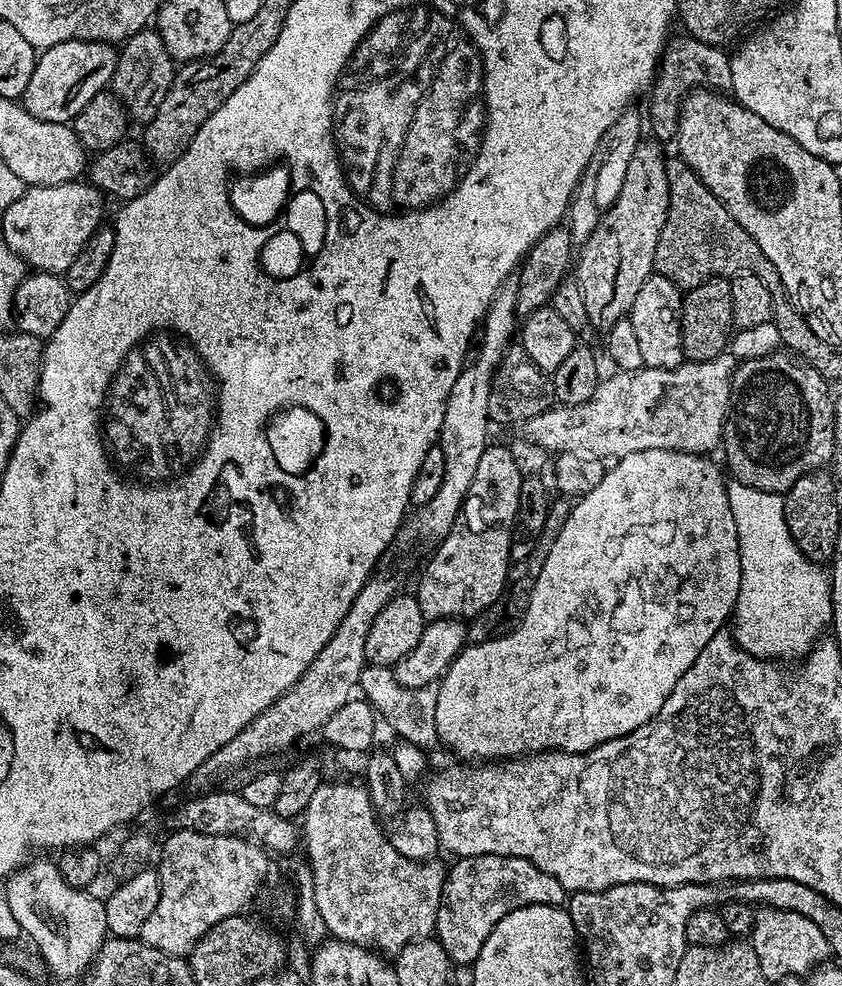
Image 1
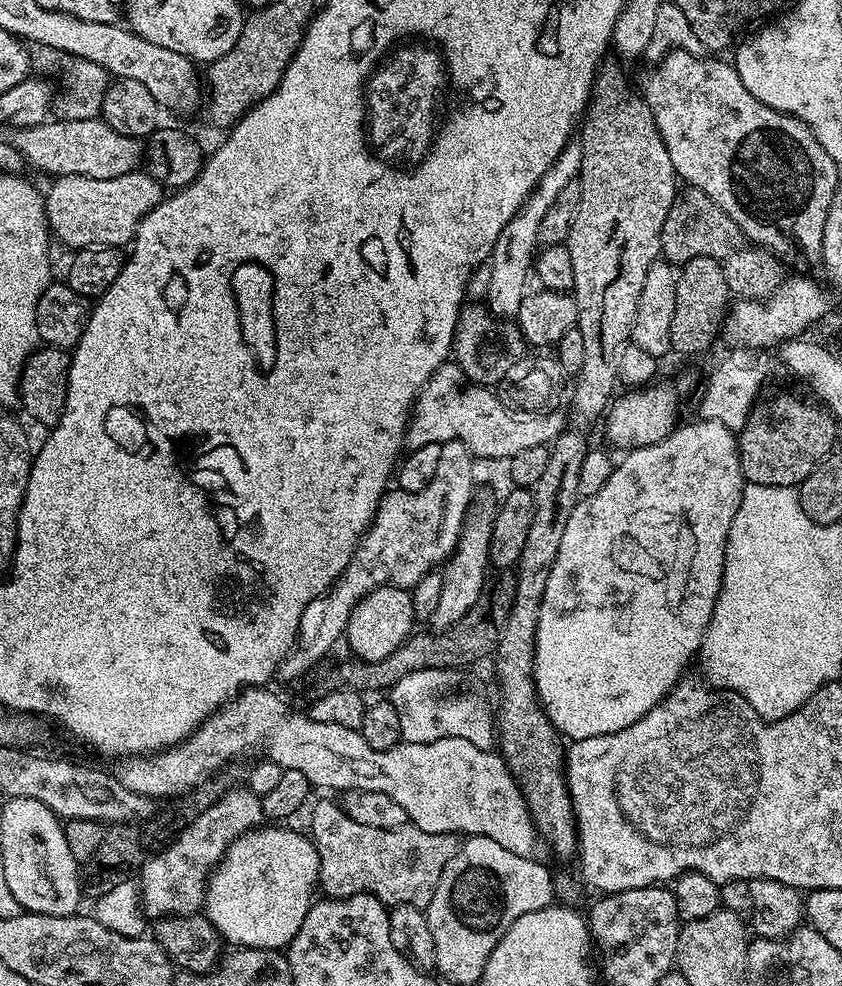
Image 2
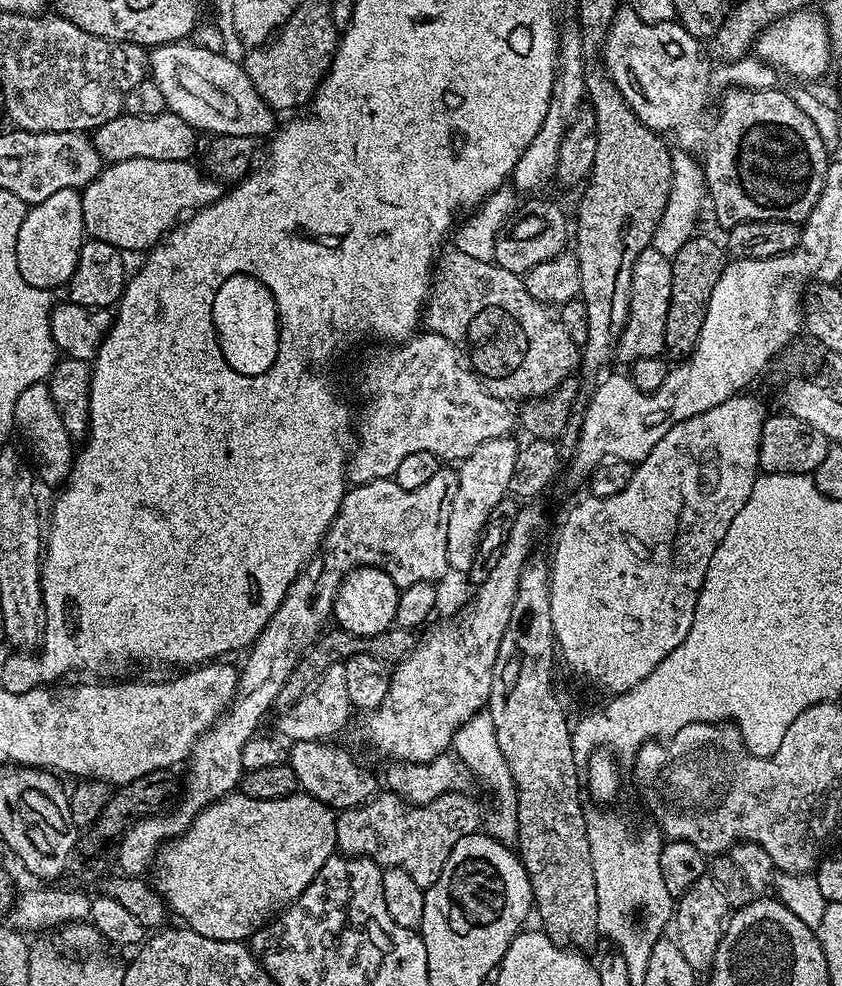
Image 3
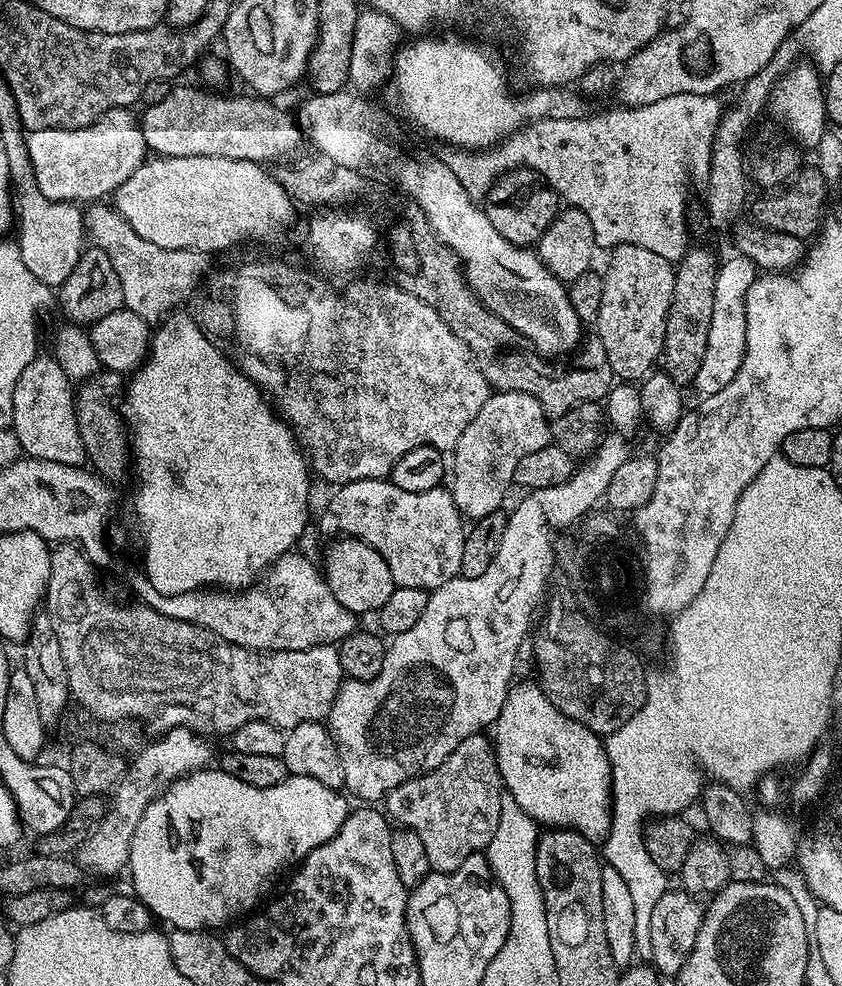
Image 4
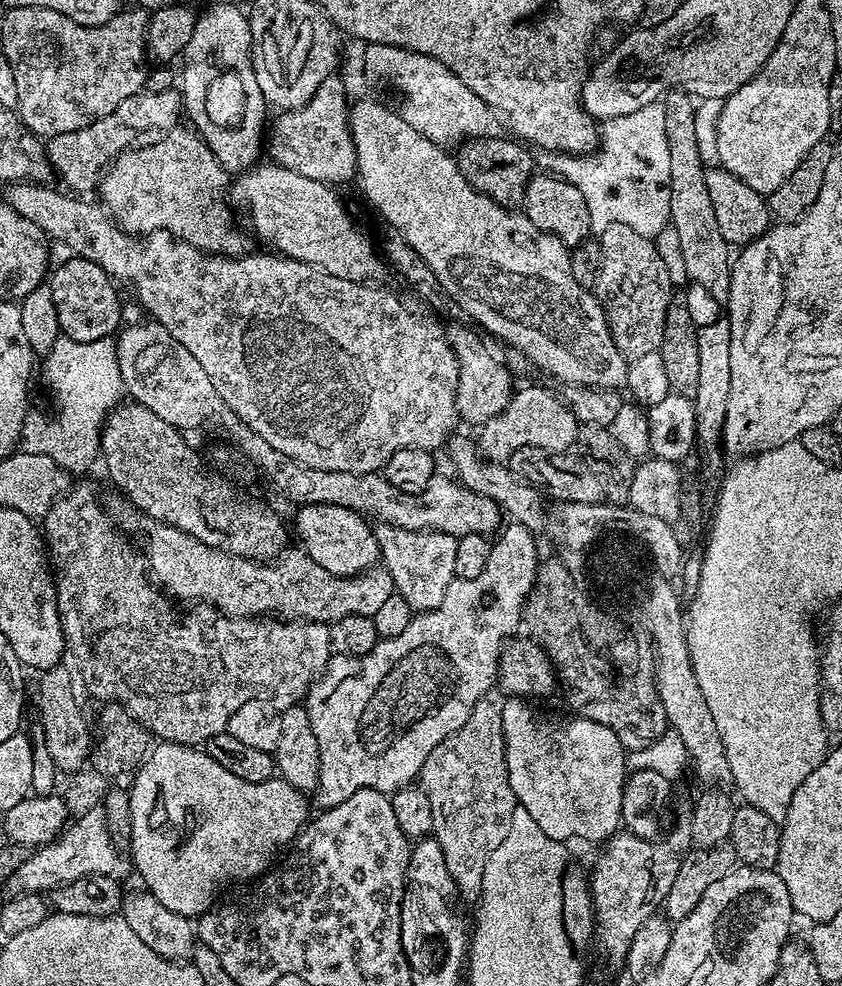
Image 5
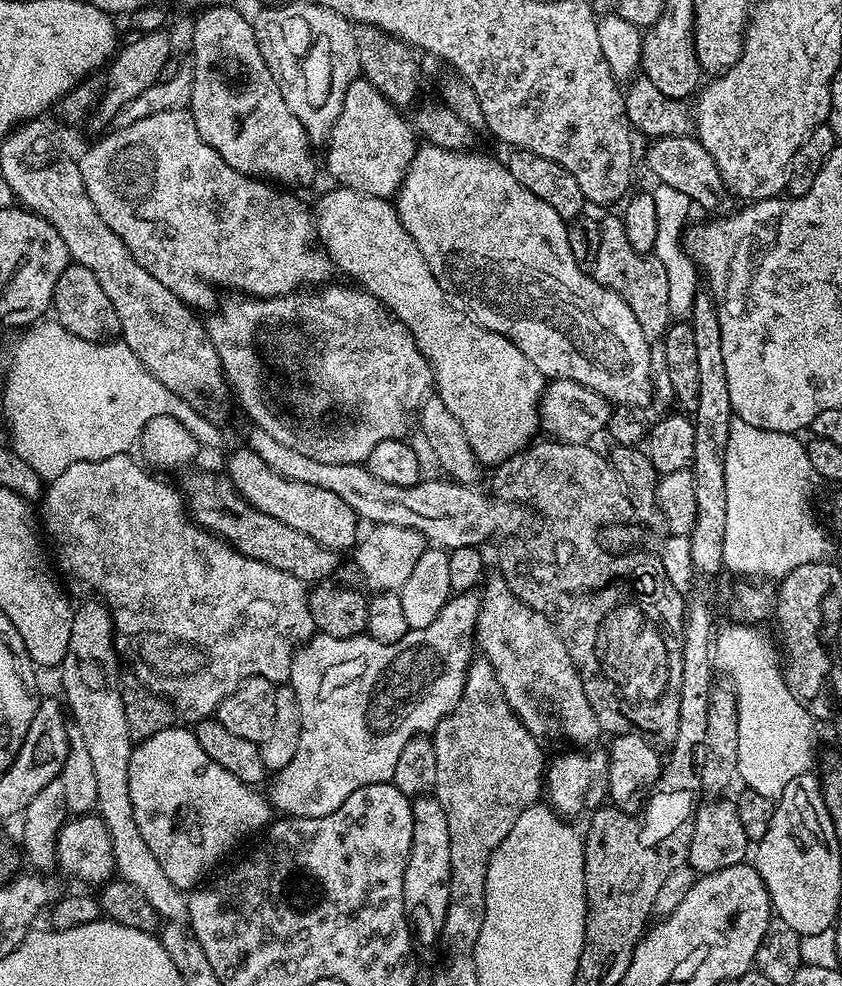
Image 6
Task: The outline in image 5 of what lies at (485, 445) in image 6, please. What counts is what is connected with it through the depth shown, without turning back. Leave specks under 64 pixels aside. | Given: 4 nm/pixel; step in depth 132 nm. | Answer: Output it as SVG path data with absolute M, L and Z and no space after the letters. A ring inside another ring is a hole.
M260 162L248 171L241 172L234 180L234 196L248 207L248 220L252 228L268 244L273 244L275 251L281 256L289 256L291 260L306 262L310 266L320 268L326 274L334 274L334 278L346 278L359 284L376 282L381 278L386 264L381 253L372 245L372 240L352 221L346 205L340 201L335 187L329 186L323 180L302 178L289 168L281 168L275 162ZM475 327L472 328L451 329L448 332L448 340L452 343L460 367L456 395L456 411L459 419L469 420L470 423L476 424L475 426L483 426L486 421L493 420L499 412L503 412L504 407L511 402L514 373L502 356L500 360L499 354L487 344L489 341Z

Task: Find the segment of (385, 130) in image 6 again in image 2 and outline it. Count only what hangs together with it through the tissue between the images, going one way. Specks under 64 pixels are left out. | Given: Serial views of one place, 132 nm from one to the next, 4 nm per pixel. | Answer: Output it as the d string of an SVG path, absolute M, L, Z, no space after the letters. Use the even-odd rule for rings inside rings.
M102 118L94 120L61 120L49 119L38 126L18 128L11 133L10 143L25 161L28 160L40 172L49 172L49 177L85 176L86 178L122 178L122 174L130 174L141 167L146 156L146 148L137 137L118 134Z

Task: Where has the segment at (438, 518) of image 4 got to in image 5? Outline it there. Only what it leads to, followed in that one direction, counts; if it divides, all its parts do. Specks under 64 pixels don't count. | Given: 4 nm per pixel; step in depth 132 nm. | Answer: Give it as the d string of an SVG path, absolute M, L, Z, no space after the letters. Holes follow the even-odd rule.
M383 523L375 529L375 533L383 553L383 563L392 575L395 595L406 598L416 614L437 608L450 582L456 579L454 553L458 550L457 537L442 532L399 529Z

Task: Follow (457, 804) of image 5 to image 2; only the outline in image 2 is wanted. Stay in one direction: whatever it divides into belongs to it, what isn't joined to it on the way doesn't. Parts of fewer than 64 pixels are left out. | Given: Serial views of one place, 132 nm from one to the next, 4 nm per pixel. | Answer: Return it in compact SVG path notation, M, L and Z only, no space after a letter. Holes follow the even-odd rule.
M320 800L312 808L312 832L310 839L318 850L320 859L319 887L325 888L332 898L353 896L359 892L368 892L376 896L386 906L409 904L415 908L427 909L430 898L434 898L434 890L438 886L438 878L442 878L442 870L446 870L446 862L454 858L458 847L457 837L453 834L426 834L422 830L405 826L402 828L375 828L362 826L345 814L343 807L332 800Z

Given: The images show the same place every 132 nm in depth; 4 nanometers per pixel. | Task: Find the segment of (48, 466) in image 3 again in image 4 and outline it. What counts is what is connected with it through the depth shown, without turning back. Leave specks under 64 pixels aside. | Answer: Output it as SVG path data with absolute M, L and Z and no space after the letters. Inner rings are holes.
M39 353L14 386L12 425L21 451L31 459L81 467L87 456L78 434L75 393L55 355Z

